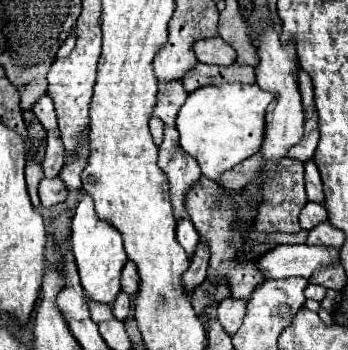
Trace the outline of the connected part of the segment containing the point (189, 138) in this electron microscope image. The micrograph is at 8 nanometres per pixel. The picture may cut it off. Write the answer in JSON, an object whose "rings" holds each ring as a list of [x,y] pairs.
{"rings":[[[226,83],[192,91],[176,117],[182,149],[198,161],[202,175],[208,179],[220,179],[222,173],[260,151],[266,129],[266,107],[272,101],[274,95],[262,91],[258,85]]]}

